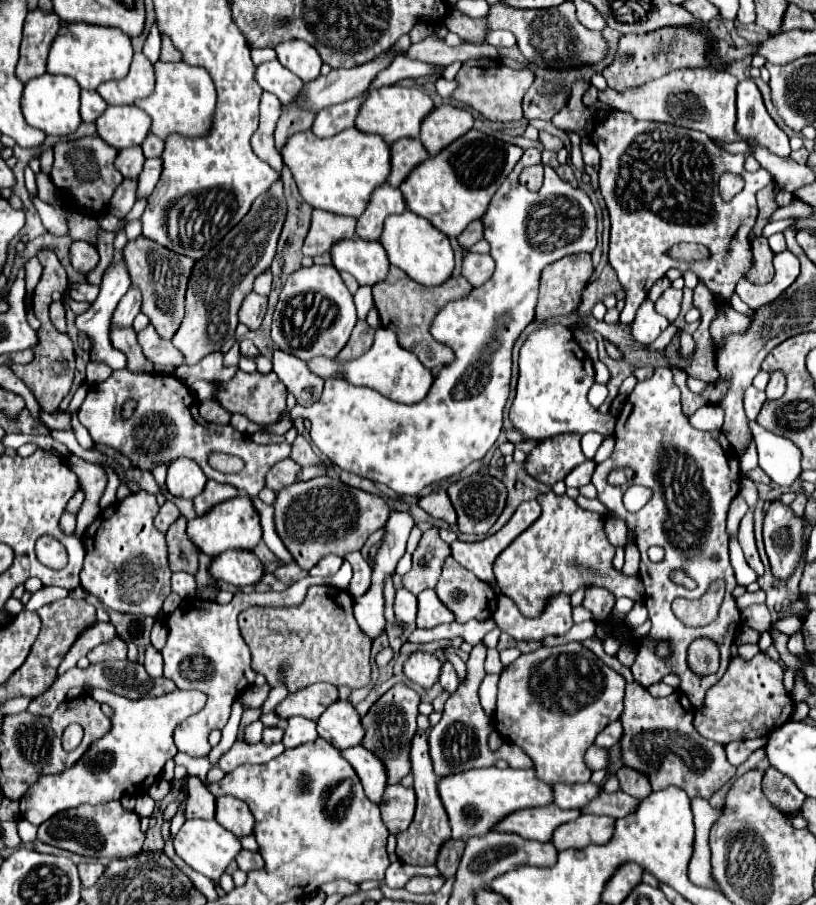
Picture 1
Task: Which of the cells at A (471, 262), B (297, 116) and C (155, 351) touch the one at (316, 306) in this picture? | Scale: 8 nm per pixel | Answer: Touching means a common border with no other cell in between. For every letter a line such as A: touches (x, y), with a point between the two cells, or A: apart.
A: apart
B: apart
C: apart

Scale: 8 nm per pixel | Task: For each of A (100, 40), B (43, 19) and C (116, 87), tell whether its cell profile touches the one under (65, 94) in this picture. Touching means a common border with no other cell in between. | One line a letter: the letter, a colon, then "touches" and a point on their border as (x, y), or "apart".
A: touches (68, 76)
B: touches (34, 77)
C: apart

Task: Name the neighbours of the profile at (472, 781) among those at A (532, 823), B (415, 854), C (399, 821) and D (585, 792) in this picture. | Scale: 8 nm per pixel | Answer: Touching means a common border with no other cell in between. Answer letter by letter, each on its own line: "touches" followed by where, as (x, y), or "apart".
A: touches (521, 808)
B: touches (443, 807)
C: apart
D: touches (552, 792)

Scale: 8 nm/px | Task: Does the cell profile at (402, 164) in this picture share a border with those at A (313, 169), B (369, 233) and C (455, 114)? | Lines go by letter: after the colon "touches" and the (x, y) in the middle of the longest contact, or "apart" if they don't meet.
A: touches (390, 163)
B: touches (391, 186)
C: touches (424, 146)

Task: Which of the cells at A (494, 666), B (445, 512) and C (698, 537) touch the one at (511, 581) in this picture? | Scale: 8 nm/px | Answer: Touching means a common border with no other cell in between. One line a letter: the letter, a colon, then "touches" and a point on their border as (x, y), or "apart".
A: apart
B: apart
C: touches (643, 585)

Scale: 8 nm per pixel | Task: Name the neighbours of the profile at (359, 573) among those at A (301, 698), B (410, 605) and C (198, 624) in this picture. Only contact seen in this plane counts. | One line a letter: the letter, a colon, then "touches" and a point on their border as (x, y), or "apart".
A: apart
B: apart
C: touches (352, 570)

